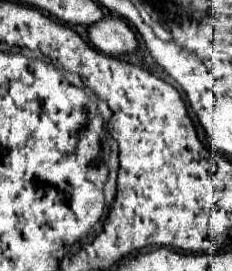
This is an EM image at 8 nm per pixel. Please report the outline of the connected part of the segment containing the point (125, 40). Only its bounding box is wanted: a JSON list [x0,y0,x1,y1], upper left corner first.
[88,18,138,56]

